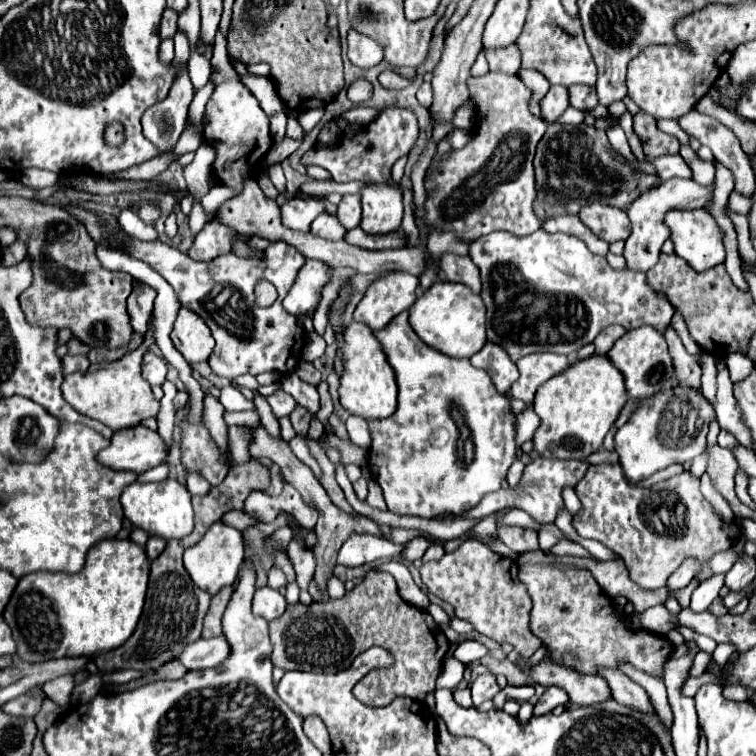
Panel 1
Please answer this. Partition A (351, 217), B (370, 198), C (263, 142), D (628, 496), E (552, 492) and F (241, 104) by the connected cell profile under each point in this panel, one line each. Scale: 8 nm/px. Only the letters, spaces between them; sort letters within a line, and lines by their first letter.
A
B
C F
D
E

